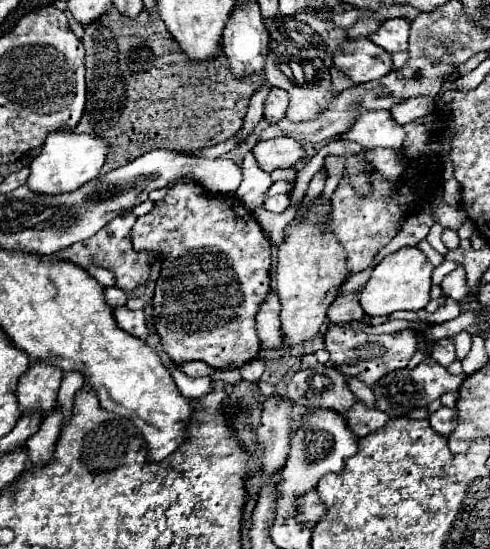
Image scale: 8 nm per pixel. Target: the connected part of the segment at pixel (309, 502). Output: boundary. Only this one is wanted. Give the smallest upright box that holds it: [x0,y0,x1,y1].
[297,490,325,528]

